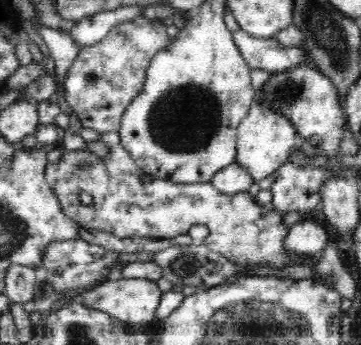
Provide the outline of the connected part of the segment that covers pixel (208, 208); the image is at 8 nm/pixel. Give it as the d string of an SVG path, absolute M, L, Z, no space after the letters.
M119 143L109 148L108 156L97 156L89 149L65 152L57 163L50 163L45 170L45 179L54 189L63 213L77 222L82 228L96 228L102 232L110 233L121 238L152 238L172 239L188 234L194 224L204 224L210 234L205 239L205 246L213 252L222 254L226 259L238 267L237 277L246 278L258 276L251 272L256 267L283 268L296 265L296 267L310 267L314 269L320 260L316 257L300 257L287 252L285 240L288 228L282 220L280 211L271 205L258 205L248 191L229 195L220 192L212 183L176 183L168 179L151 177L146 180L145 172L136 165L130 153Z

